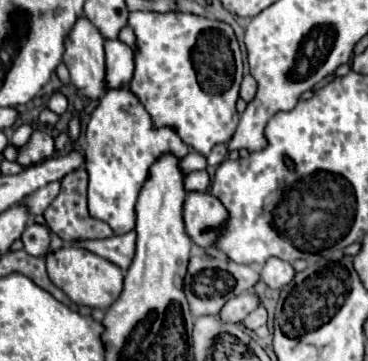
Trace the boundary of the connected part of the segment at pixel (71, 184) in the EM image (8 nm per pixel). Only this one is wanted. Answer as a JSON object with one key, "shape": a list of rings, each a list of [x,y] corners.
{"shape":[[[85,167],[75,169],[73,173],[69,173],[61,179],[61,193],[47,207],[45,219],[49,223],[49,229],[53,233],[61,235],[61,239],[65,239],[67,243],[73,243],[73,241],[79,241],[79,239],[105,239],[105,237],[113,235],[109,225],[93,219],[87,211],[87,171],[85,171]]]}

